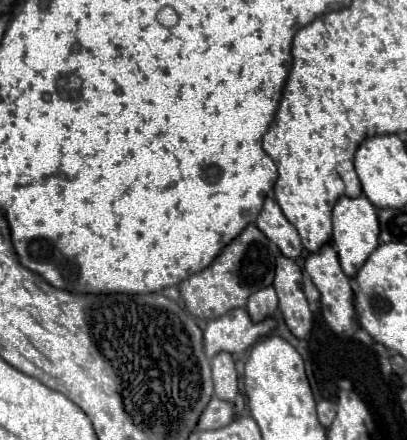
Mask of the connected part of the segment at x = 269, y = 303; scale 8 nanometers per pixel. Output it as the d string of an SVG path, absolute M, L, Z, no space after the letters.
M269 285L265 289L259 289L257 293L251 293L249 303L247 303L247 311L253 321L261 321L277 311L277 303L279 303L279 299L277 299L275 287Z

